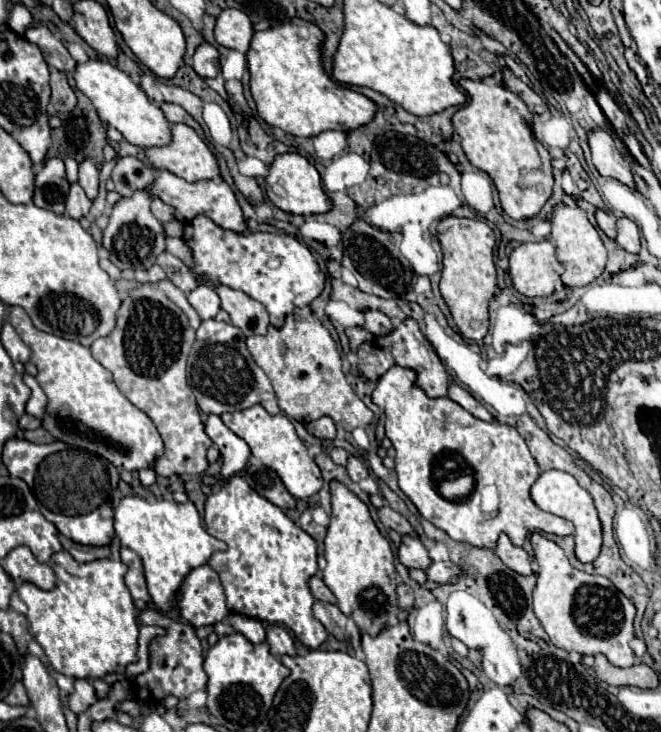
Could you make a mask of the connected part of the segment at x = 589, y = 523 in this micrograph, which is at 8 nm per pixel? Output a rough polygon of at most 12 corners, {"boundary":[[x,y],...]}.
{"boundary":[[561,470],[531,486],[533,502],[575,526],[575,556],[601,552],[593,498]]}

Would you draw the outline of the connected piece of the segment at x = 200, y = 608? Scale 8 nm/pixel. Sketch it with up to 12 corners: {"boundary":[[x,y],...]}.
{"boundary":[[209,564],[185,576],[177,608],[195,628],[229,616]]}

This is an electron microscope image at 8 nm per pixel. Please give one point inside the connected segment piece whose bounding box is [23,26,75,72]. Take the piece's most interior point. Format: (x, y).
(56, 55)

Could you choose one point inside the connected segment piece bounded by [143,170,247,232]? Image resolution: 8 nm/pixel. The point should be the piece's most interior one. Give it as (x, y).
(213, 198)

